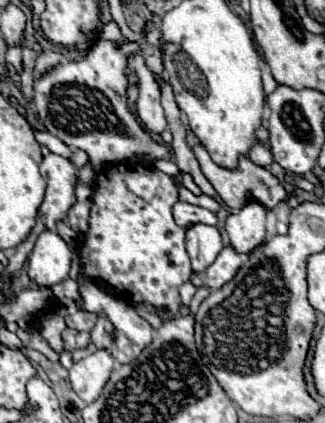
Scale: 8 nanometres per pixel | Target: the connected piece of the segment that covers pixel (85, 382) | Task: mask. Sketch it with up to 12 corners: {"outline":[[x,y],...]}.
{"outline":[[97,349],[69,369],[73,391],[87,403],[101,395],[113,353]]}

